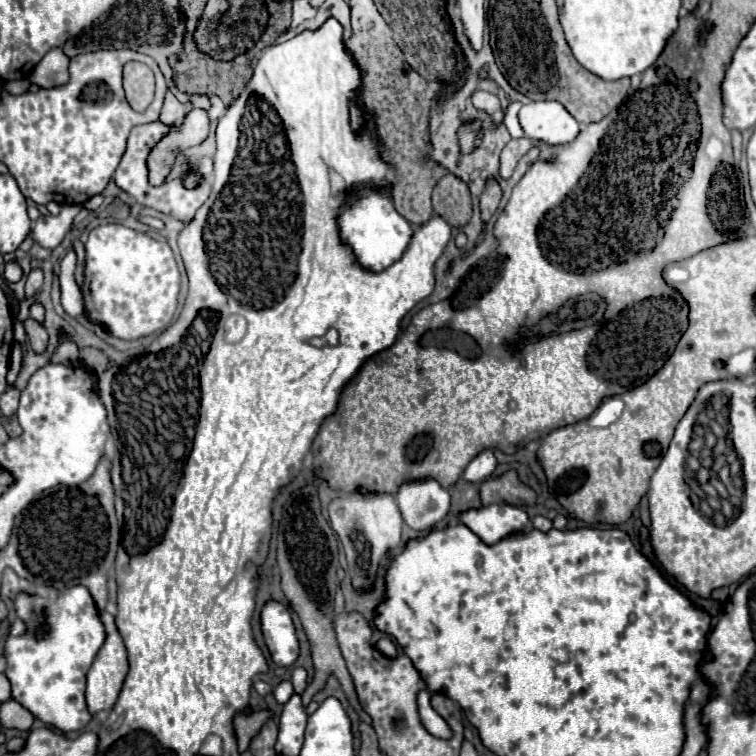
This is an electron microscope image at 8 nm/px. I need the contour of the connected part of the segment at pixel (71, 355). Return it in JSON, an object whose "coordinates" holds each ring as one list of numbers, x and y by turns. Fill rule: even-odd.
{"coordinates":[[61,334,59,346,57,346,57,350,53,352,51,362,55,362,55,364,67,364,67,362,75,362,77,356,79,356,79,348,77,348,77,344,75,344,69,336]]}

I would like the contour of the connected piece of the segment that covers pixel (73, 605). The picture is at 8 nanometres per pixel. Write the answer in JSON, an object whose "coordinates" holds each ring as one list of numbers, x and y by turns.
{"coordinates":[[71,586,65,590,49,588,49,596,19,592,15,596,15,612,27,624,27,630,15,640,5,640,5,676,11,682,13,698,21,702,37,720,61,730,63,734,83,730,93,718,85,704,85,674,107,638,105,626,89,590,85,586]]}

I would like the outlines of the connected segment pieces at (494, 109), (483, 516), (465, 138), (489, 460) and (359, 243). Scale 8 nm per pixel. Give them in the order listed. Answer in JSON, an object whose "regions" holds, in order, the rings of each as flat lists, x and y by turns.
{"regions":[[[475,90,471,94,471,102,475,104,475,108,479,110,485,110,487,114,491,114,497,122,503,120,503,110,501,110,501,104,499,104,499,98,491,92,485,92,485,90]],[[491,504,461,512,459,522,471,528,485,544,495,544,509,536,511,532,521,532,529,518,517,506]],[[467,120,457,130,459,152,461,154,471,154,477,146,481,146,481,138,483,138,483,124,481,124,481,120]],[[483,450,481,454,477,454,469,462,469,466,465,468,463,478,469,480,469,482,483,482,493,474,495,468,497,468,497,458,495,458,493,450]],[[355,184,337,214,337,228,341,242,353,250,359,266,369,272,381,272,397,262,413,236,413,226,395,210,389,184,383,188,375,184]]]}

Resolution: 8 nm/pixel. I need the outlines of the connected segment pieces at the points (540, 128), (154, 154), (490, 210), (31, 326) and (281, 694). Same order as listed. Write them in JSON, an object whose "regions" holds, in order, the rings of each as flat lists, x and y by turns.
{"regions":[[[529,102,519,110,519,122,525,136,551,146,571,142,581,130,581,124,559,102]],[[191,110,181,122,179,126,175,124,175,128,169,132,169,136,165,136,149,155,149,180,151,184,159,186,165,182,165,178,171,174,177,158,193,148,199,146,207,140,209,136,209,116,205,110]],[[487,182,487,188,485,188,485,208,481,208,481,218,483,218,483,224,489,222,489,218,495,214,497,206,501,202,501,188,497,182]],[[33,318,23,320,23,326,25,326,25,332,27,332,31,348,35,352,43,352,45,346,47,346,47,332,45,332,45,328,37,320,33,320]],[[283,680,277,684,277,688,273,690,275,700,279,704,285,704,289,698,294,694,294,689,290,681]]]}

